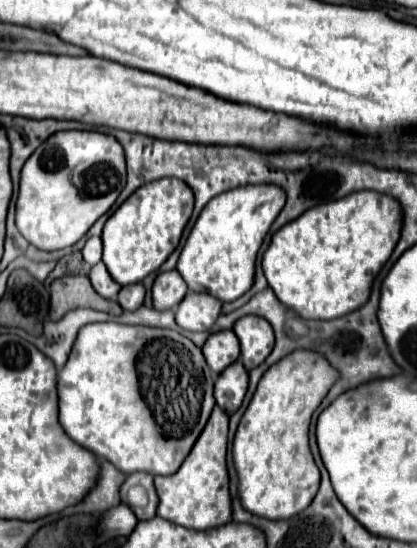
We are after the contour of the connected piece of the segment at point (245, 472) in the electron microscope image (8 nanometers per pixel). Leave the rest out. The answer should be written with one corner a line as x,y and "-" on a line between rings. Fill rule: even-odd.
294,350
270,366
258,382
254,398
246,408
234,436
234,464
240,478
242,506
270,520
292,518
304,510
320,486
320,470
308,446
308,428
314,410
340,372
314,350

